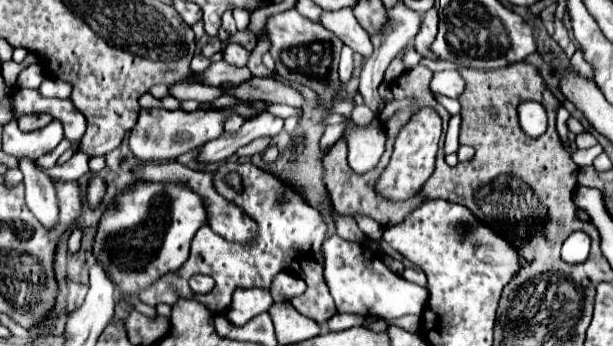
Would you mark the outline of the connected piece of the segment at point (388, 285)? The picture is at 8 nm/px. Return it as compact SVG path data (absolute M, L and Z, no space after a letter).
M337 234L325 240L325 284L337 304L337 312L377 316L383 320L395 320L405 314L421 316L429 296L427 288L393 274L369 248L347 242Z

